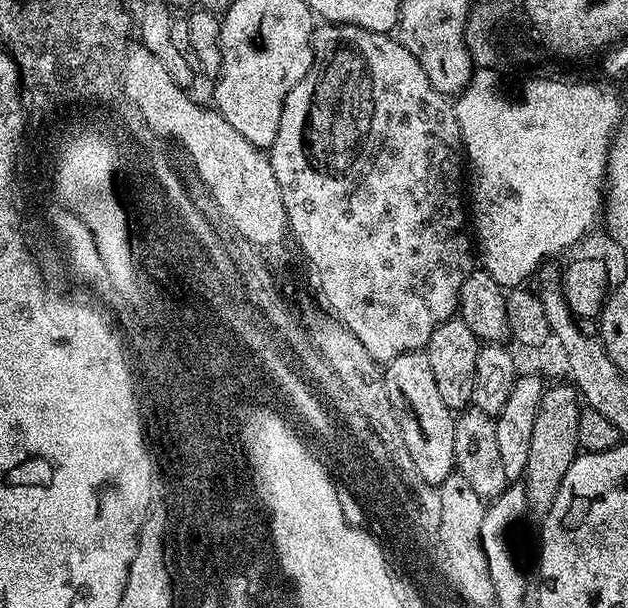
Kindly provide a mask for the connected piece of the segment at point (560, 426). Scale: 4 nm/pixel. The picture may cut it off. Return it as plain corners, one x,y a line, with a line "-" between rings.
572,383
548,385
544,389
536,419
533,420
532,443
529,446
529,458
526,460
526,472
523,477
528,515
536,522
546,517
553,500
556,499
557,489
564,479
565,472
575,457
578,457
578,430
582,409
581,396

